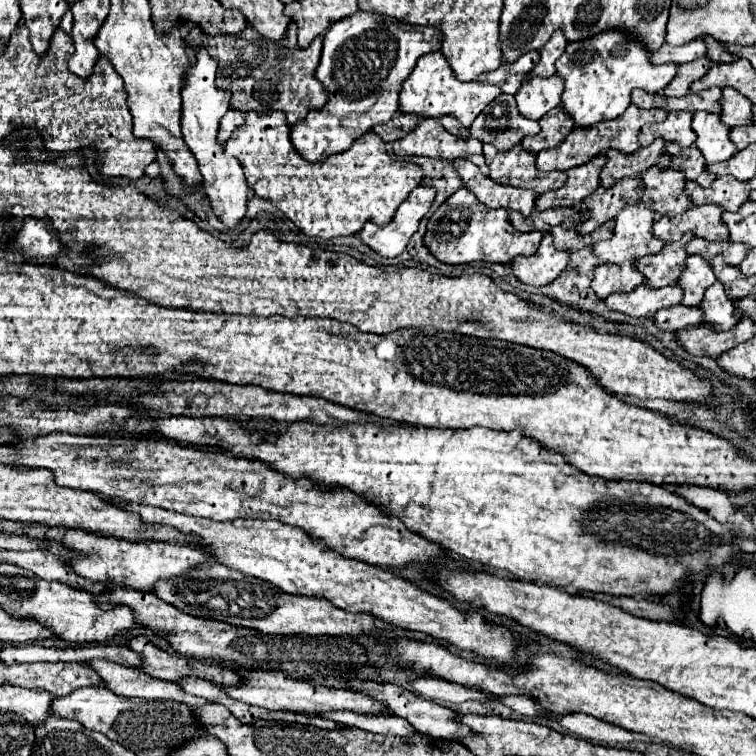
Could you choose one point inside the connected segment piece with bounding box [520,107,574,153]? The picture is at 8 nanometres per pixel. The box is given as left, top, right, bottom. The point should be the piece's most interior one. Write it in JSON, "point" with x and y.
{"point":[554,127]}

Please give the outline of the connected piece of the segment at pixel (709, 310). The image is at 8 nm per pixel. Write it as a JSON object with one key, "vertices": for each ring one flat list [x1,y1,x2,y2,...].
{"vertices":[[718,283,706,289,700,309,704,311,704,325,710,325,714,331,728,331,734,323,738,323,738,317,734,317,736,305,726,297,722,285]]}

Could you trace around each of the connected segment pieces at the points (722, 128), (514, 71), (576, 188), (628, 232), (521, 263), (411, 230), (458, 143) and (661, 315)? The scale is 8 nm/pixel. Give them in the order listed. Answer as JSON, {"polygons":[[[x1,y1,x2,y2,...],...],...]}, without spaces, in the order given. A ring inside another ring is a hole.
{"polygons":[[[694,113,692,129,698,137,694,147,704,155,706,165,728,161,736,153,734,143,730,141,730,129,718,121,718,115]],[[538,51,526,53,526,57,518,59,514,65,500,65,496,71,478,75,476,81,498,85,502,89,502,93,514,95,518,91,518,87,522,85,524,77,536,67,536,63,538,63]],[[594,157,590,165,580,165,578,169,568,171,568,181,562,185,562,189,544,193,536,197,536,211,556,209,556,207,578,207,580,201,590,197,596,187,600,185,598,177,602,171,602,165,606,163,606,157]],[[628,205,614,217,612,237,594,243,590,249,602,263,620,265,628,259,640,259,644,255,656,255,664,247,664,241,652,237,650,229,658,219,656,213,644,205]],[[546,235,538,247,538,251,530,257,516,257,512,261,512,273,518,281,544,287,552,283,568,265,568,251,558,251,552,245,552,235]],[[418,185,408,195,408,199,398,207,392,223,388,225,366,223,358,237,380,257,398,257,406,249,410,237,418,231,418,225,422,217,428,213,434,197,436,191,432,187]],[[420,121,418,127,408,133,406,137,394,141,394,155,424,155,432,159,446,159,454,161,458,157,470,159,478,165,482,175,488,175,488,165,482,157,482,143,474,141,472,137,454,137,442,129,438,121]],[[674,305,670,309,660,309,652,319,660,331,680,331,686,327,700,325,702,313,698,313,698,307]]]}

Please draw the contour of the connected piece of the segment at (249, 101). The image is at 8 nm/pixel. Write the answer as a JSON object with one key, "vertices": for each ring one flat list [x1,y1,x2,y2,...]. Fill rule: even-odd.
{"vertices":[[296,25,292,27,294,29,288,31,286,41,282,43,266,41,264,37,258,37,258,33,254,33,254,29,250,27,246,27,238,35,220,35,220,37,206,37,198,27,192,27,186,37,186,45,196,49,200,41,200,47,206,49,212,59,218,61,216,85,218,89,232,93,230,109,256,111,258,115,262,115,262,109,282,111,286,113,288,125,294,125,296,121,304,119,308,111,322,109,328,95,322,89,322,85,314,81,314,69,318,65,318,57,322,51,322,37,316,37,306,49,298,49],[272,45,278,45,280,49,278,57,270,57]]}

